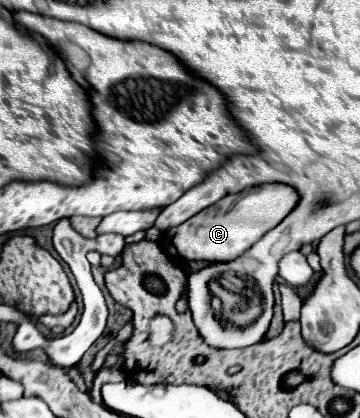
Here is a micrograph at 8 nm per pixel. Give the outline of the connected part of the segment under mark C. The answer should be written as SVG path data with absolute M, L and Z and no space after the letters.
M262 184L246 188L240 194L230 194L224 200L204 208L174 230L164 232L162 246L172 246L176 256L182 260L230 262L250 250L268 230L272 230L296 206L296 200L296 190L286 184Z

